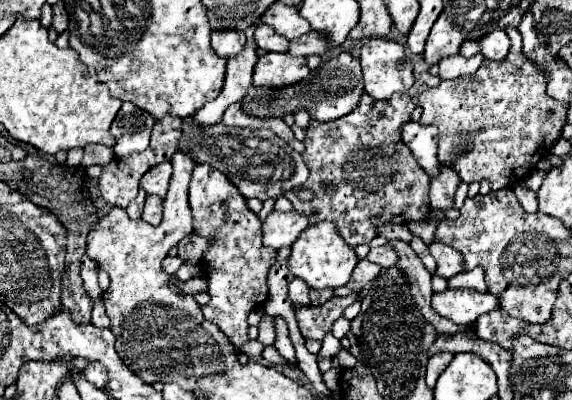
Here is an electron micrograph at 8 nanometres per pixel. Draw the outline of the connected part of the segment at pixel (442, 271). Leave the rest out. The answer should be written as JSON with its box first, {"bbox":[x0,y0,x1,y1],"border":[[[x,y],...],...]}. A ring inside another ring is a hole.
{"bbox":[430,243,464,279],"border":[[[432,243],[430,245],[430,253],[436,259],[436,271],[434,275],[440,275],[444,279],[450,279],[454,275],[458,275],[464,269],[464,257],[462,253],[458,253],[456,249],[444,245],[444,243]]]}

